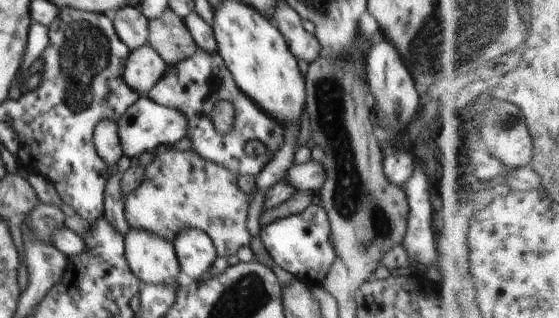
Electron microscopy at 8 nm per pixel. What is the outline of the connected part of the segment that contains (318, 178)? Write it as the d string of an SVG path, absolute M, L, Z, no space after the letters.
M310 159L306 164L296 164L295 162L286 172L286 178L282 182L288 182L297 192L319 192L326 178L326 172L322 168L322 163L314 162Z

